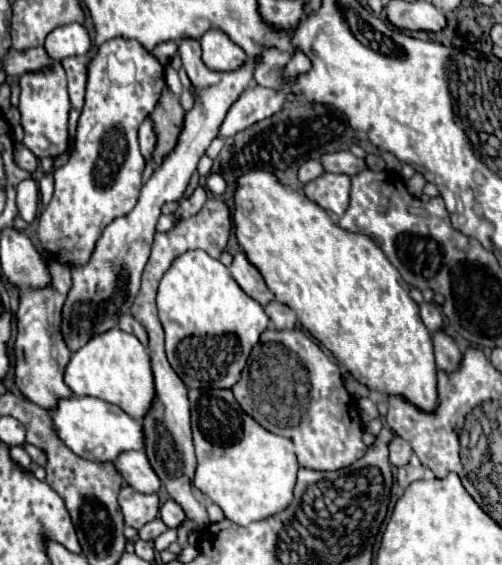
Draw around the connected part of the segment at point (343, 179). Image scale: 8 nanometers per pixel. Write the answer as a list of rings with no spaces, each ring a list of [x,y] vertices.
[[[321,174],[319,178],[303,186],[303,194],[327,210],[333,218],[339,218],[349,204],[351,178],[347,174]]]

